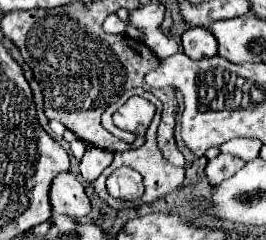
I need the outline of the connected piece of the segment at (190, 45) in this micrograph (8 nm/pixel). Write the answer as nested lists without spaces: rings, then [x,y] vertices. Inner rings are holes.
[[[190,27],[182,33],[182,47],[190,59],[204,59],[216,55],[216,37],[204,27]]]

